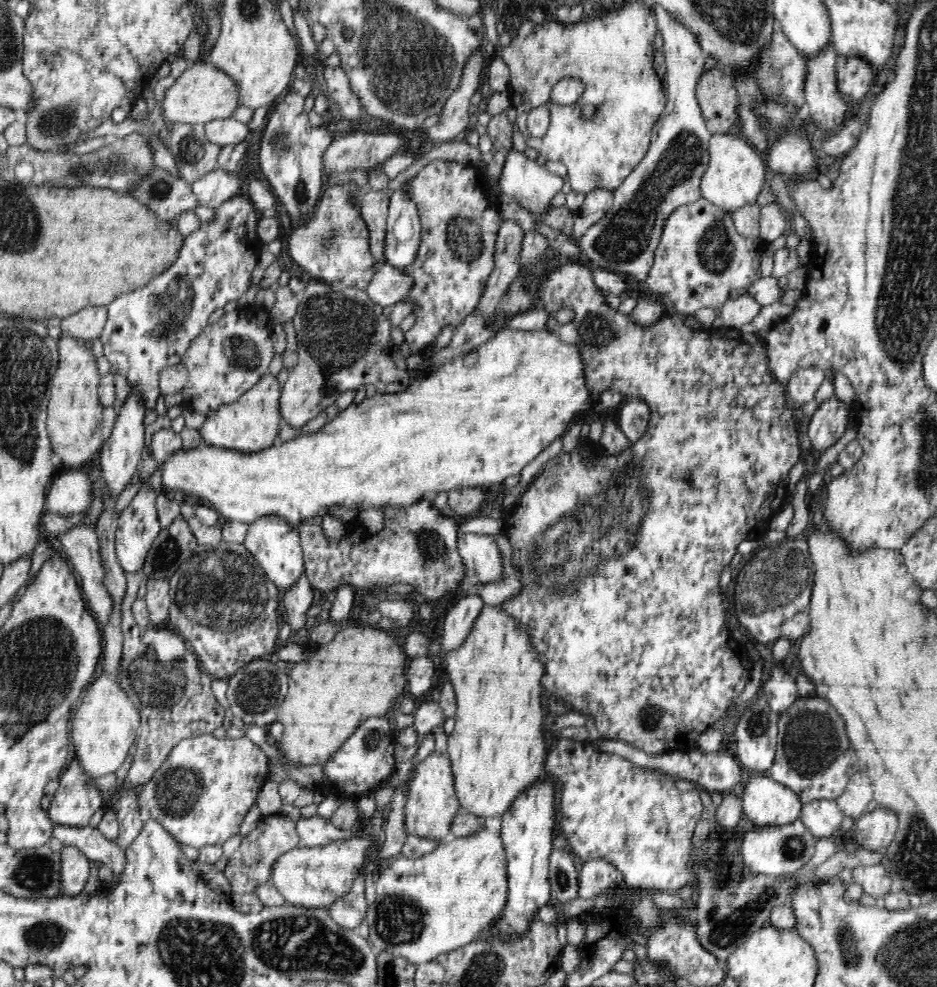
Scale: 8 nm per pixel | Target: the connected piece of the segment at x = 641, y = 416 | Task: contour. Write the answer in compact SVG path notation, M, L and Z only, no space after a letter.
M631 395L623 404L623 407L619 409L616 419L631 445L644 436L647 431L650 420L650 407L648 407L646 401L642 401L638 396Z

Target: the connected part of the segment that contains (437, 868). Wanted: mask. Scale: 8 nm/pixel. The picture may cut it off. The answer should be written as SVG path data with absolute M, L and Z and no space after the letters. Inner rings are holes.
M488 830L470 836L451 837L417 859L403 855L387 863L375 875L376 898L365 912L369 941L374 952L389 952L412 964L437 960L441 955L470 944L479 932L499 917L507 901L507 860L501 834Z

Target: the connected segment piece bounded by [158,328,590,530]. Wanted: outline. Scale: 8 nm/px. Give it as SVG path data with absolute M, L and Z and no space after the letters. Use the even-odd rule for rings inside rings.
M549 328L538 330L516 330L502 329L486 342L480 344L475 351L470 353L470 357L456 358L444 363L441 367L430 372L428 375L412 380L411 385L402 392L397 393L376 393L372 397L364 397L360 404L352 403L344 410L341 410L336 418L329 420L319 431L313 433L302 433L299 437L278 442L270 448L258 452L242 452L218 448L203 444L196 448L188 448L174 452L172 456L166 458L164 464L158 464L162 476L162 488L170 495L178 498L186 498L191 502L197 500L208 500L210 506L222 516L224 520L236 521L244 524L254 524L260 516L279 516L283 518L292 528L298 526L308 518L316 516L326 516L330 508L341 506L356 512L356 521L360 522L360 514L368 508L402 508L410 506L423 497L431 497L439 492L449 492L450 490L461 487L482 487L490 486L494 482L503 481L508 476L519 474L522 468L532 462L554 438L562 436L568 430L568 424L588 408L590 404L590 394L586 390L584 382L584 365L582 357L578 353L578 346L562 342Z

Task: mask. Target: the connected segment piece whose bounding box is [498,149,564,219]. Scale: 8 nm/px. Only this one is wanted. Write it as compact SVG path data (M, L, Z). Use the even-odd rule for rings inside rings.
M507 150L504 166L499 177L498 188L508 196L514 198L516 203L531 213L532 217L542 218L548 208L552 208L553 196L558 194L562 188L562 180L559 175L550 173L545 166L539 166L536 160L530 160L523 152Z

